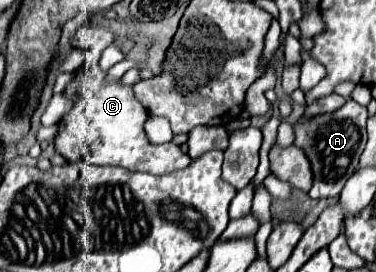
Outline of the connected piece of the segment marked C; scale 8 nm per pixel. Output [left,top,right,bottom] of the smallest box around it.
[54,24,192,174]

